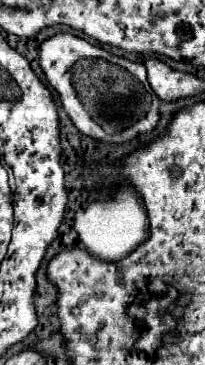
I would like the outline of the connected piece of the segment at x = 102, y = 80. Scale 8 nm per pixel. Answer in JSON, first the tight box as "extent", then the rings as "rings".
{"extent":[40,33,160,145],"rings":[[[60,33],[40,45],[40,67],[44,69],[48,83],[60,93],[62,105],[70,115],[72,123],[76,125],[76,129],[96,141],[114,143],[114,145],[128,143],[138,135],[146,135],[154,131],[160,121],[160,99],[152,91],[146,79],[146,67],[142,63],[132,63],[80,37],[74,37],[70,33]]]}

